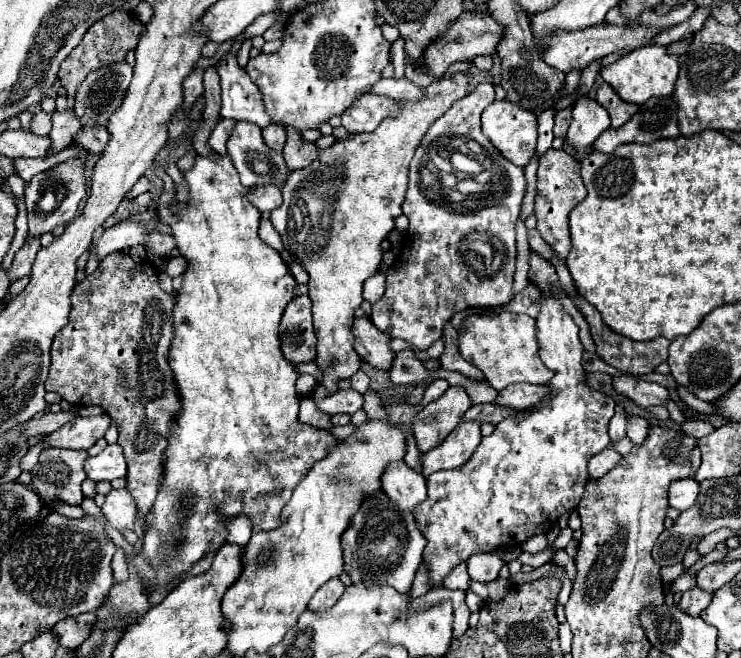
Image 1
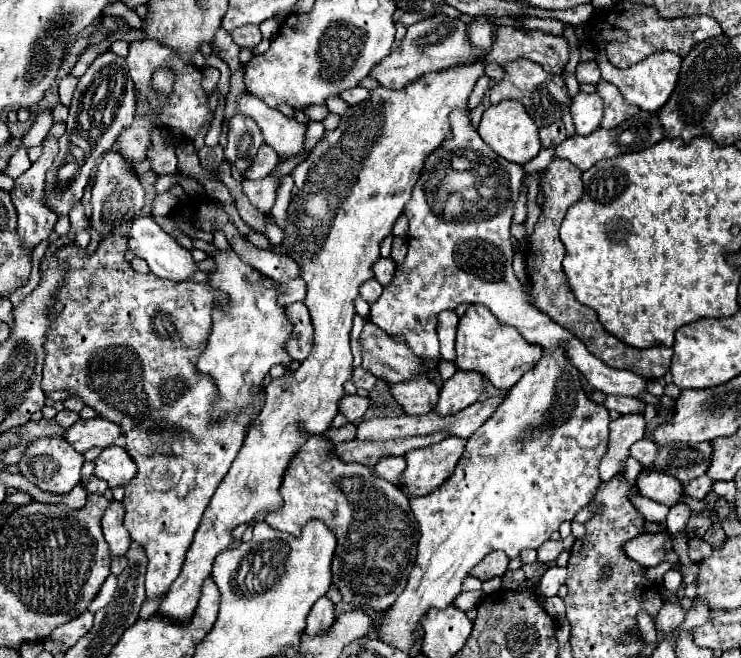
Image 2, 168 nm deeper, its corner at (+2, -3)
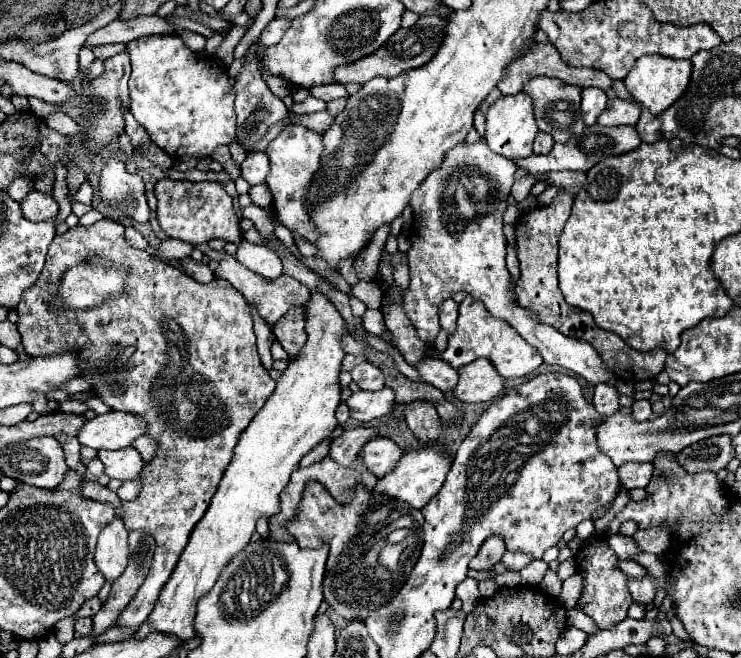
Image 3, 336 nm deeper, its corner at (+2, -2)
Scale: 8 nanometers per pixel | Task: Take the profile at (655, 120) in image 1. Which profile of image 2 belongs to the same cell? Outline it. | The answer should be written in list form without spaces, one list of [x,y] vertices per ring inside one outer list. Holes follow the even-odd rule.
[[[638,112],[636,116],[622,122],[618,128],[610,128],[610,130],[598,128],[588,136],[576,134],[572,138],[566,138],[562,144],[558,144],[554,148],[554,156],[570,160],[580,172],[586,172],[588,168],[592,168],[596,162],[600,162],[604,158],[614,158],[614,156],[626,154],[626,152],[640,152],[640,150],[650,148],[652,144],[660,142],[662,138],[664,136],[662,136],[662,126],[658,122],[658,116],[650,114],[650,112]]]

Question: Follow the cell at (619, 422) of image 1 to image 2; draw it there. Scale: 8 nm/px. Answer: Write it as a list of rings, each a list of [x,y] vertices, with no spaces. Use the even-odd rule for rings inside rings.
[[[628,414],[610,422],[610,444],[608,444],[606,458],[600,464],[602,481],[608,482],[616,476],[622,462],[630,456],[628,448],[644,436],[644,426],[646,422],[642,414]]]

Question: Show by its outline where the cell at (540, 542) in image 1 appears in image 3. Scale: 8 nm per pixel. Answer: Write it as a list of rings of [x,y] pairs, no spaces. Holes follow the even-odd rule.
[[[506,551],[504,557],[502,557],[502,563],[506,567],[510,567],[512,571],[520,571],[524,565],[528,565],[532,561],[534,561],[534,557],[530,553],[522,553],[522,551],[516,551],[516,553],[508,553]]]

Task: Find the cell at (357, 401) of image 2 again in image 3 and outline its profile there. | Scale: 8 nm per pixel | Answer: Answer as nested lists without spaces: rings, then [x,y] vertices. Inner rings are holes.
[[[388,387],[374,393],[358,391],[358,393],[352,393],[346,401],[346,405],[350,407],[350,417],[360,423],[368,423],[372,419],[384,417],[392,403],[394,403],[394,393]]]

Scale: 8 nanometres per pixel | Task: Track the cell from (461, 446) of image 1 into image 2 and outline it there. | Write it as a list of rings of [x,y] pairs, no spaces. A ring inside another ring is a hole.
[[[444,438],[438,444],[412,450],[406,458],[406,470],[398,484],[408,498],[426,496],[436,490],[456,468],[456,462],[464,450],[464,438]]]

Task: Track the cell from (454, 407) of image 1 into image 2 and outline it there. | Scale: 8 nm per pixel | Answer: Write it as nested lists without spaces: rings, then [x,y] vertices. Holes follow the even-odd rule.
[[[460,372],[444,382],[444,388],[440,392],[440,400],[436,406],[436,412],[446,416],[446,414],[456,414],[464,410],[466,406],[474,404],[478,396],[484,390],[484,380],[480,372]]]

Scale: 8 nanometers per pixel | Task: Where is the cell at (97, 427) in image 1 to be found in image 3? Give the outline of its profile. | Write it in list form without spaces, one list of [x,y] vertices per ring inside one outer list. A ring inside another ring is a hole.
[[[108,411],[104,415],[96,415],[94,419],[86,421],[78,433],[80,445],[100,449],[124,449],[132,445],[132,441],[144,435],[146,423],[142,417]]]

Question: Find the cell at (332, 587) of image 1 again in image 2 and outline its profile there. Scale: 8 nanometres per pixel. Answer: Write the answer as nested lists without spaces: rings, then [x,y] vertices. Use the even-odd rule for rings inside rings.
[[[322,596],[322,598],[314,604],[314,608],[310,610],[310,614],[308,614],[308,626],[306,626],[306,632],[308,632],[310,636],[324,634],[326,630],[332,628],[334,620],[336,620],[334,604],[332,604],[326,596]]]

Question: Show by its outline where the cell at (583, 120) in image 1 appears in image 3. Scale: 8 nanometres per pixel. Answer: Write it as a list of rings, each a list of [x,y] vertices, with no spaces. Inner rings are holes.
[[[588,87],[588,89],[582,89],[582,117],[584,117],[584,123],[586,127],[594,125],[598,115],[606,109],[606,103],[608,103],[608,97],[602,89],[596,89],[596,87]]]

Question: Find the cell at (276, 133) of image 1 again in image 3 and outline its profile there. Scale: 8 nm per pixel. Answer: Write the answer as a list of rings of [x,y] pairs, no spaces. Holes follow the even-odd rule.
[[[254,151],[254,153],[248,153],[248,157],[244,159],[244,163],[240,165],[242,169],[242,177],[250,183],[250,185],[258,185],[258,183],[264,183],[266,181],[266,175],[268,175],[268,157],[264,151]]]

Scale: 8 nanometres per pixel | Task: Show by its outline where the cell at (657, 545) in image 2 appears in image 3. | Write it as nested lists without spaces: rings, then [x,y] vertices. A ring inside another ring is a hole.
[[[622,533],[618,535],[608,535],[608,545],[610,549],[618,555],[618,559],[634,559],[634,555],[640,553],[638,549],[638,543],[632,539],[632,537],[626,537]]]

